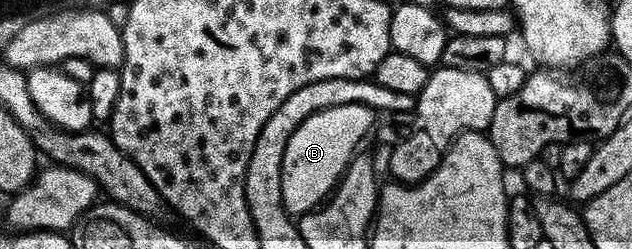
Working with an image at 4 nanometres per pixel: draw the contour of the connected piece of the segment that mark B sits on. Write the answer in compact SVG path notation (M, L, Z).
M349 102L318 110L293 130L281 162L281 198L288 214L301 216L313 211L331 193L355 155L356 146L375 127L376 117L371 105Z

